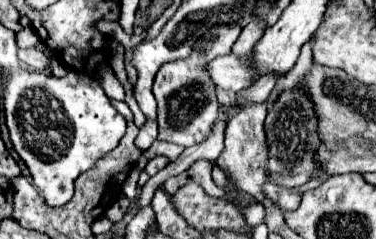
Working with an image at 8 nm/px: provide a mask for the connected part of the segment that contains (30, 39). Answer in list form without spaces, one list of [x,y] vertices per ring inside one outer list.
[[[32,26],[24,28],[22,32],[18,32],[18,46],[20,46],[20,48],[32,48],[38,40],[40,40],[40,38],[38,38],[38,34],[36,34],[36,30],[34,30]]]

